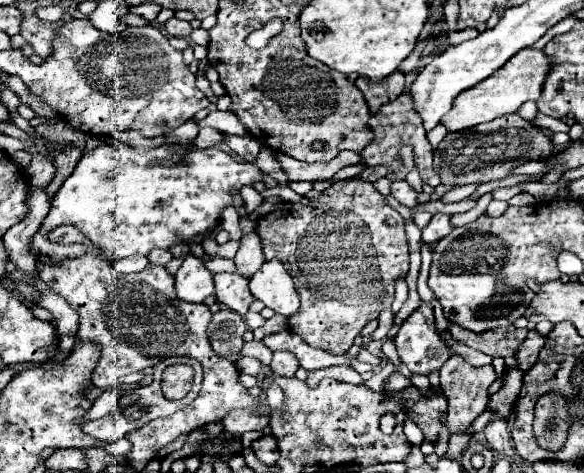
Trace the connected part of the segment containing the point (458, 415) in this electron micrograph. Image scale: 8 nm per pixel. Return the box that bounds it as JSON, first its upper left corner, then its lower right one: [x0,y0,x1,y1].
[441,355,497,435]

